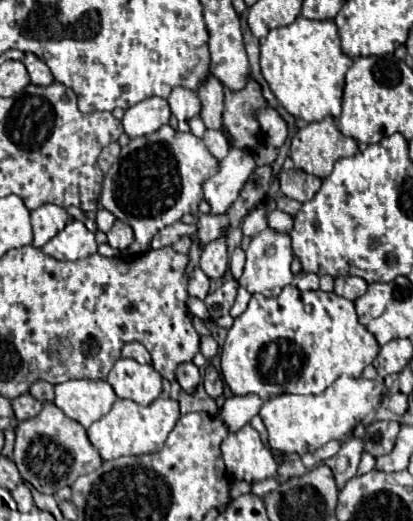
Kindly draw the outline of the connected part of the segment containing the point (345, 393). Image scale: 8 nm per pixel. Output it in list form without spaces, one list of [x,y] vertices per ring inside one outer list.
[[[339,376],[323,394],[319,396],[295,396],[281,394],[267,400],[259,412],[269,432],[269,448],[283,454],[307,454],[315,452],[329,440],[339,440],[351,432],[359,422],[375,412],[383,398],[383,382],[367,378]]]

